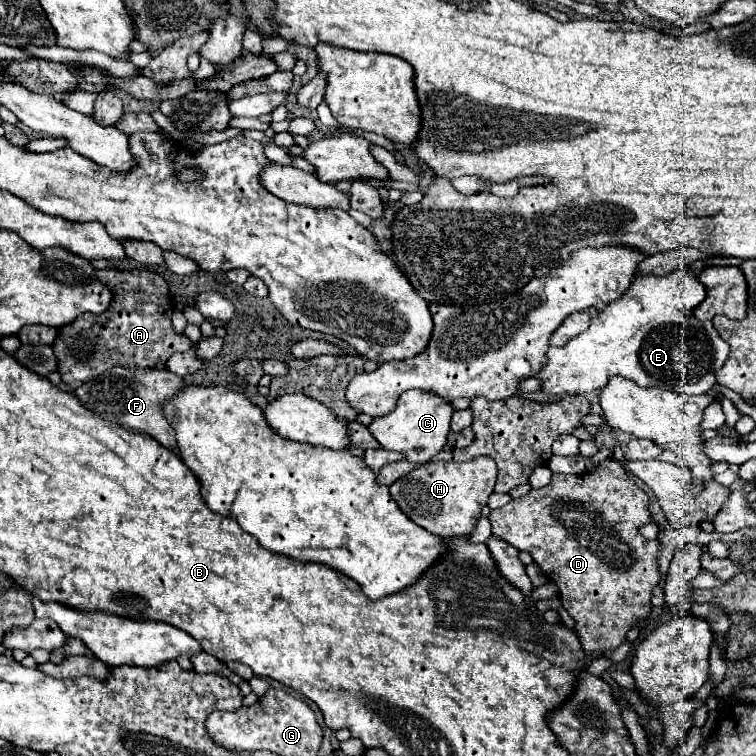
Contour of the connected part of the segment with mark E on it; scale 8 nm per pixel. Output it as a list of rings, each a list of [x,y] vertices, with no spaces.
[[[680,267],[668,277],[646,275],[634,279],[628,293],[608,303],[608,307],[592,319],[584,333],[570,339],[564,347],[548,349],[548,363],[540,369],[540,373],[536,373],[540,391],[548,395],[586,395],[604,389],[610,377],[620,375],[636,381],[640,387],[662,387],[688,395],[706,393],[716,383],[716,371],[728,359],[730,349],[728,343],[718,337],[712,321],[698,321],[694,317],[694,309],[704,301],[704,297],[704,287],[696,281],[696,275],[688,267]]]

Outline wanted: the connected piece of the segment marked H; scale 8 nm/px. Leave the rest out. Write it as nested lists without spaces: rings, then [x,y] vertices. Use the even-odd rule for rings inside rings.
[[[476,457],[464,463],[436,461],[424,463],[412,473],[400,477],[390,485],[390,493],[398,507],[420,527],[438,537],[462,537],[470,535],[480,519],[482,507],[488,503],[496,483],[496,463],[488,457]]]

